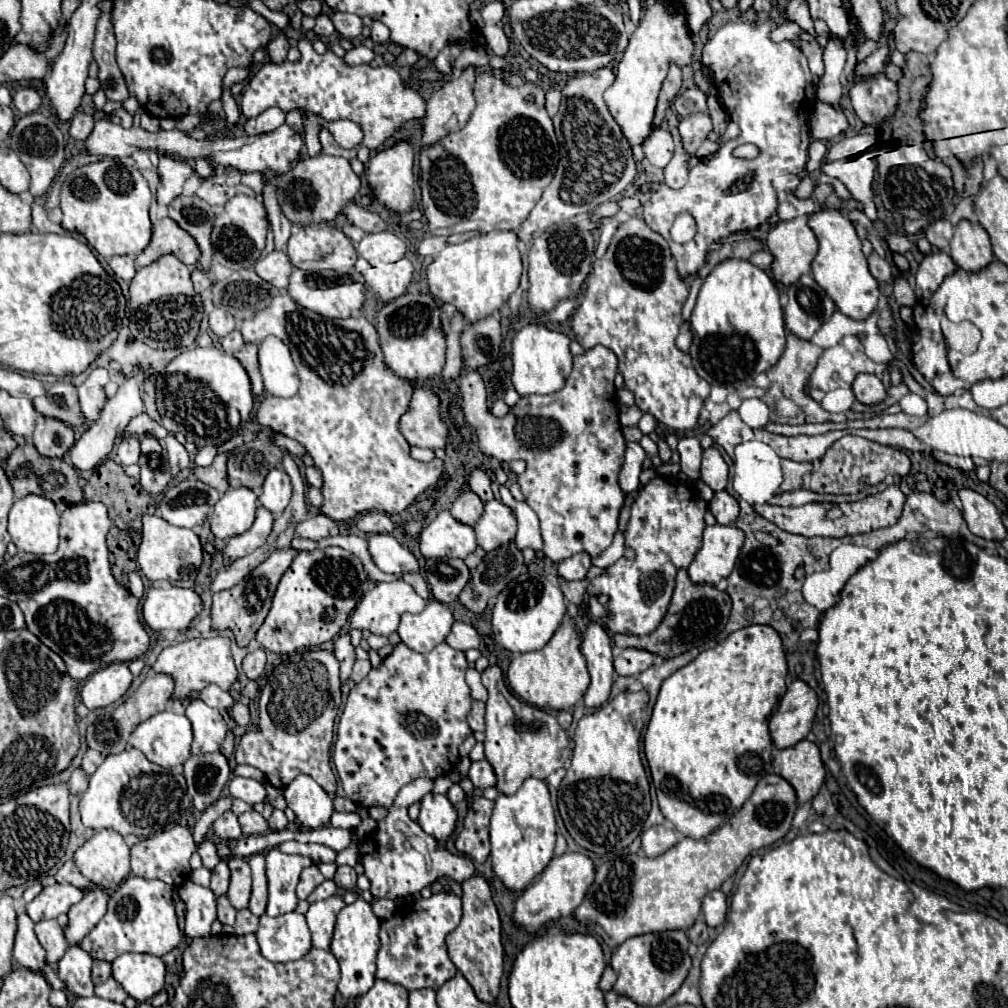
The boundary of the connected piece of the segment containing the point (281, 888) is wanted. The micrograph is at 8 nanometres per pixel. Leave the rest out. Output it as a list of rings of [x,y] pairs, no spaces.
[[[269,849],[267,857],[267,879],[269,879],[269,905],[267,915],[277,917],[297,907],[295,887],[299,883],[299,875],[305,867],[313,865],[309,857],[303,855],[287,855],[279,849]]]

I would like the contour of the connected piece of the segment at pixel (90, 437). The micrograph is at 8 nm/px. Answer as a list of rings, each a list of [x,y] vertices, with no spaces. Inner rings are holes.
[[[135,377],[123,379],[119,385],[119,391],[113,399],[109,399],[101,411],[101,415],[97,417],[97,421],[93,421],[89,425],[89,429],[79,437],[79,441],[75,441],[75,445],[69,451],[71,463],[81,469],[81,471],[93,471],[95,467],[99,467],[111,453],[113,445],[115,445],[115,437],[117,433],[129,423],[131,417],[143,413],[143,401],[141,401],[141,393],[139,393],[139,381]]]

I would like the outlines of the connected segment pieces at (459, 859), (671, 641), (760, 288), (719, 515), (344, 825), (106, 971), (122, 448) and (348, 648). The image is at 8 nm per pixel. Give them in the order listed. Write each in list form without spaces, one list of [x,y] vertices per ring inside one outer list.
[[[419,779],[411,785],[405,785],[393,801],[387,817],[383,821],[377,821],[377,827],[361,841],[357,861],[365,867],[365,875],[371,881],[371,893],[375,897],[399,899],[423,891],[425,887],[431,887],[437,879],[447,877],[451,881],[463,883],[475,873],[473,861],[467,855],[447,851],[431,835],[423,833],[419,823],[409,817],[409,807],[423,795],[431,793],[431,789],[431,779]]]
[[[681,569],[677,573],[677,587],[671,599],[671,605],[667,609],[665,619],[661,621],[661,625],[645,635],[645,637],[635,637],[635,635],[615,635],[615,645],[621,649],[627,647],[635,647],[635,649],[645,649],[657,657],[661,657],[663,661],[673,659],[683,655],[685,651],[693,649],[693,647],[703,647],[707,643],[711,643],[713,639],[717,639],[717,635],[723,631],[727,619],[731,613],[731,599],[727,593],[719,593],[713,585],[691,585],[689,575],[685,569]]]
[[[727,259],[719,263],[701,285],[691,315],[691,333],[693,333],[693,341],[691,341],[689,355],[701,379],[705,379],[709,385],[721,385],[733,389],[751,385],[759,373],[771,369],[775,361],[779,361],[785,349],[785,321],[783,321],[783,309],[779,303],[779,291],[775,283],[763,269],[751,265],[749,261]]]
[[[717,491],[709,501],[709,511],[719,525],[733,525],[739,515],[739,503],[727,491]]]
[[[333,813],[331,825],[341,827],[341,829],[353,829],[359,825],[359,815],[357,813]]]
[[[95,961],[93,963],[93,985],[99,985],[99,983],[105,983],[111,975],[111,965],[107,961]]]
[[[123,437],[117,445],[117,457],[123,465],[131,465],[137,463],[141,455],[141,445],[137,437]]]
[[[343,633],[335,639],[335,657],[339,659],[341,665],[341,681],[345,681],[351,675],[351,667],[355,663],[355,647],[351,645],[351,635]]]

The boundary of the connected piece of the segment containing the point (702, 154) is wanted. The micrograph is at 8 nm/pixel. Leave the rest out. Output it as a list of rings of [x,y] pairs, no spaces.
[[[705,139],[705,141],[701,143],[701,147],[697,149],[695,157],[697,157],[697,159],[705,159],[705,157],[711,157],[711,155],[713,155],[717,149],[719,149],[719,145],[717,145],[715,141],[711,141],[711,139]]]

